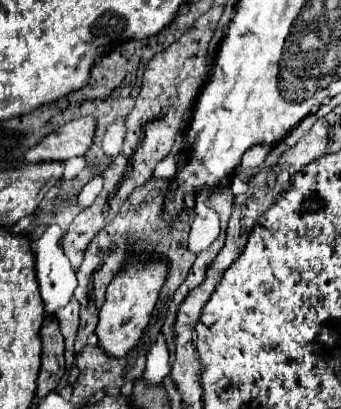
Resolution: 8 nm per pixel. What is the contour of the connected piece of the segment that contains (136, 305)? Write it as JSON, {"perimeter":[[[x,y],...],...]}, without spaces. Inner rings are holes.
{"perimeter":[[[151,259],[147,265],[139,265],[139,261],[135,261],[135,265],[127,265],[127,269],[123,269],[123,273],[111,281],[107,287],[107,299],[99,311],[99,325],[95,329],[99,347],[107,351],[107,355],[115,359],[125,357],[139,343],[145,327],[149,325],[159,289],[163,287],[163,273],[167,273],[165,261]]]}

